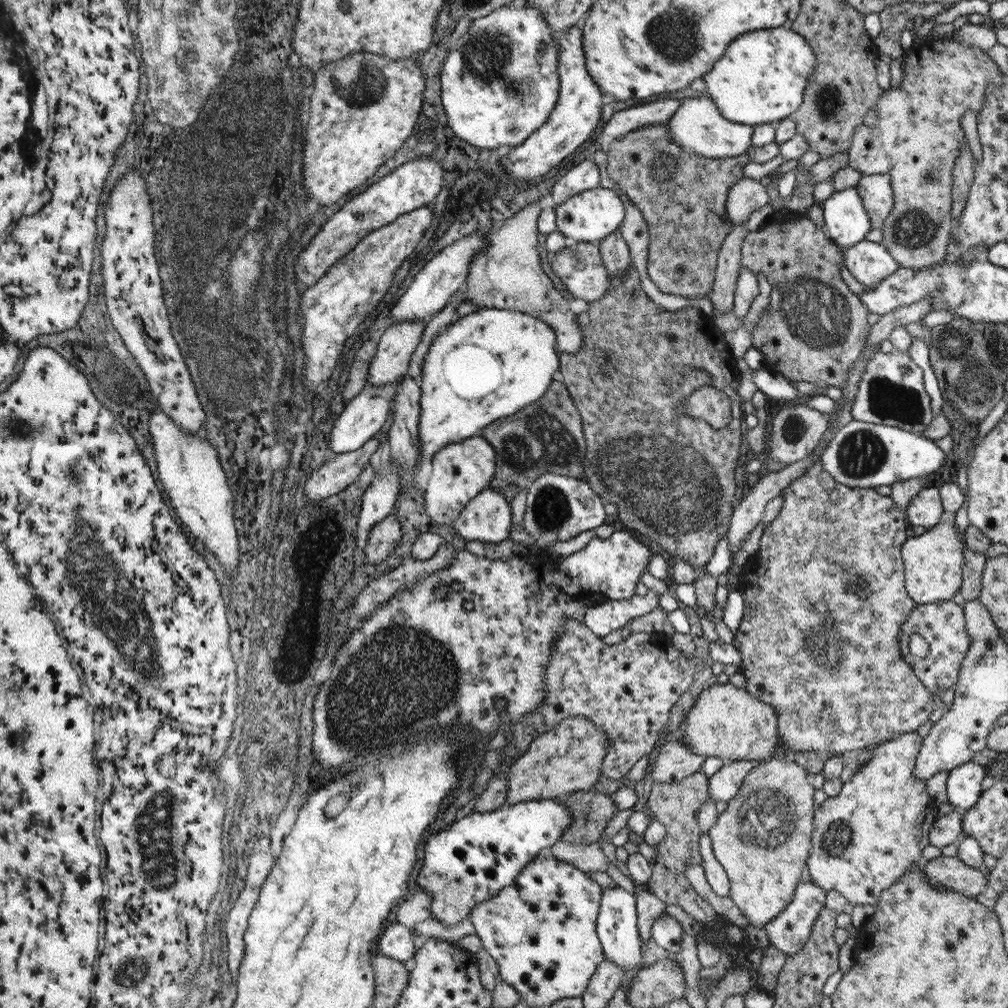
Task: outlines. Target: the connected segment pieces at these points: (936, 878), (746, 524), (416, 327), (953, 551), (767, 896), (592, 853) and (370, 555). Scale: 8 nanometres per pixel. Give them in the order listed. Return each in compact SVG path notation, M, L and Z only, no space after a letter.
M933 858L925 864L925 874L933 884L945 884L945 888L967 898L983 894L989 886L985 866L967 866L959 858Z
M799 460L797 464L791 464L779 472L771 472L763 478L753 480L755 488L741 502L737 502L733 516L731 516L731 526L725 534L731 560L735 560L735 556L741 552L741 546L743 542L749 540L749 534L753 534L753 528L761 524L765 504L771 498L779 496L793 480L797 480L803 474L805 462L807 460Z
M407 318L395 322L383 332L383 336L379 338L375 358L371 360L369 366L367 388L389 384L407 376L409 356L415 352L427 322L429 318L427 320Z
M941 522L929 528L921 536L909 536L901 546L901 560L905 568L905 590L917 606L935 604L935 602L951 602L963 584L963 560L965 560L967 544L965 530L959 532L955 522Z
M771 758L767 762L759 762L743 780L739 792L727 802L727 810L717 816L715 826L709 830L711 850L717 860L717 864L723 868L729 892L727 898L731 904L747 918L747 924L753 928L765 928L765 924L771 924L779 914L787 910L787 904L793 896L793 888L799 882L801 868L807 860L809 850L809 836L813 832L813 820L811 812L799 812L799 810L813 810L811 804L813 788L805 778L805 768L795 764L791 758Z
M559 840L555 846L547 848L547 854L551 858L557 858L565 864L571 864L573 868L579 868L583 874L591 872L607 872L609 860L601 854L599 842L591 844L577 844L577 842L563 842Z
M389 514L381 524L371 528L371 536L365 546L365 562L379 566L391 558L391 552L401 542L401 526L393 514Z

